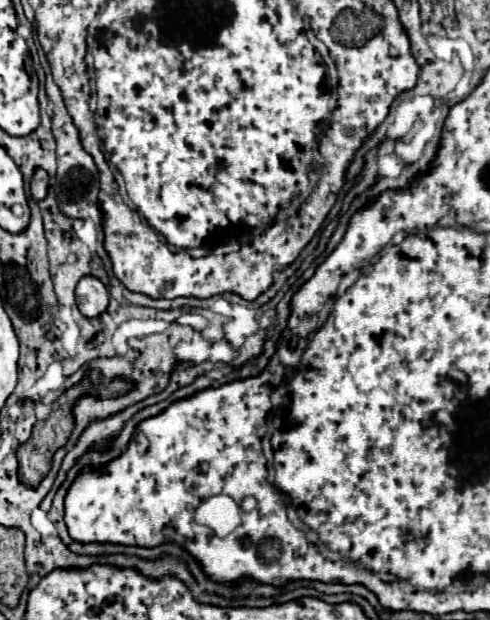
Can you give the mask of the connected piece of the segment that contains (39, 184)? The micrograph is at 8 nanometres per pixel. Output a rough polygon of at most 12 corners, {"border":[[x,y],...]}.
{"border":[[36,170],[30,192],[36,200],[48,194],[48,174]]}

